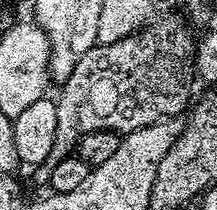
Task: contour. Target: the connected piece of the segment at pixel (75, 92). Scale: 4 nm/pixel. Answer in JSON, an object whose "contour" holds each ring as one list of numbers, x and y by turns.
{"contour":[[170,18,155,24,149,23,118,42,96,44,82,54,70,77,61,83,62,90,56,98,58,123,54,143,50,154,31,171,36,185,49,185,54,167,62,158,73,155,81,135,110,130,123,136,183,113,196,78,196,42]]}

